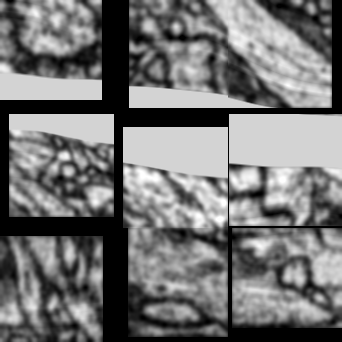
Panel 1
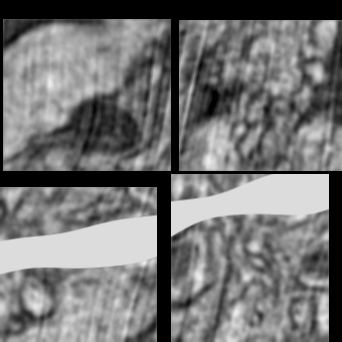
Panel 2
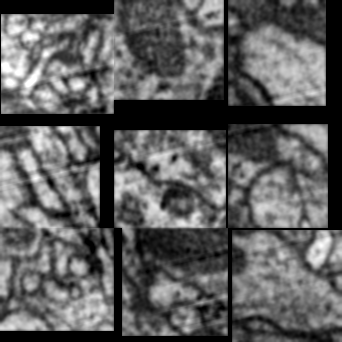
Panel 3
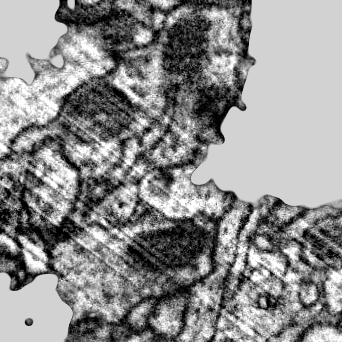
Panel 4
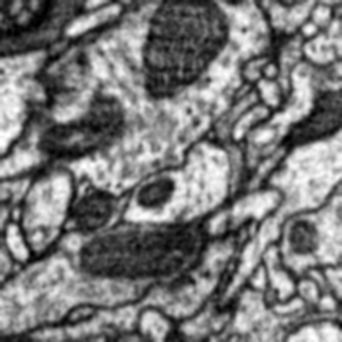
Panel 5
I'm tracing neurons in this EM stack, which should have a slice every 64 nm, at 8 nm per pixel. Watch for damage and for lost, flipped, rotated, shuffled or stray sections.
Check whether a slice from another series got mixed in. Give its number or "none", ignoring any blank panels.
none

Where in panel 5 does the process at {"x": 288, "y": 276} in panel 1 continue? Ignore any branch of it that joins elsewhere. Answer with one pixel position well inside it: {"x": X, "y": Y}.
{"x": 22, "y": 255}

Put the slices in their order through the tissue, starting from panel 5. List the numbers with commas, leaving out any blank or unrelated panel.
5, 3, 4, 2, 1

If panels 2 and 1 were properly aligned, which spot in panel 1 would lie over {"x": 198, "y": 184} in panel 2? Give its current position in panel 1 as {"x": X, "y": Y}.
{"x": 136, "y": 219}

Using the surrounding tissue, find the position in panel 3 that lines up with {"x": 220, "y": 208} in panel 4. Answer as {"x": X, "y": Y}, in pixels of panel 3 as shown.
{"x": 118, "y": 223}

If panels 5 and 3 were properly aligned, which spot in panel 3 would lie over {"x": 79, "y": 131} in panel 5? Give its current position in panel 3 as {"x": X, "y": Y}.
{"x": 254, "y": 137}

